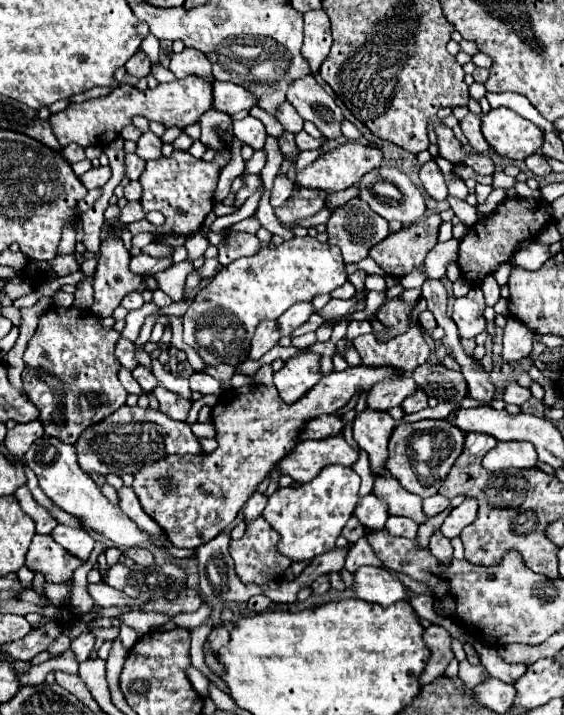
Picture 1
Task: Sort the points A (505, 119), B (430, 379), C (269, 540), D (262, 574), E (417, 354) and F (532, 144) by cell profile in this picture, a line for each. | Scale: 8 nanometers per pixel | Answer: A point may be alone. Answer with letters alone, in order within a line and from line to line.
A F
B
C D
E

